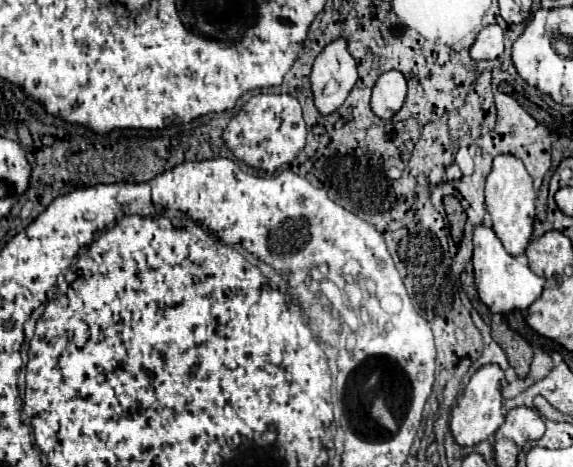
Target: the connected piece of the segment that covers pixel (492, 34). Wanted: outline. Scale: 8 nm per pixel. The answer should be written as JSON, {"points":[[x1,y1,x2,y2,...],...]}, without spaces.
{"points":[[498,24,486,26,470,48,472,60,494,60,504,50,504,32]]}

